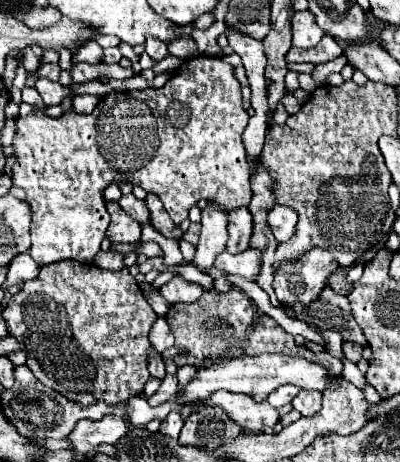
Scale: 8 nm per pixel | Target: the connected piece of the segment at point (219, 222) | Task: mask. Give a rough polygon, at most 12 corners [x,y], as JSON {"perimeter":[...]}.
{"perimeter":[[216,201],[202,209],[192,263],[212,267],[226,249],[228,213]]}

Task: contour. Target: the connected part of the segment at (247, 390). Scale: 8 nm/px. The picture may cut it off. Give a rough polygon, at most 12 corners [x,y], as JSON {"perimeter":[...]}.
{"perimeter":[[304,357],[224,359],[178,385],[178,403],[214,391],[266,399],[282,385],[326,391],[344,377]]}

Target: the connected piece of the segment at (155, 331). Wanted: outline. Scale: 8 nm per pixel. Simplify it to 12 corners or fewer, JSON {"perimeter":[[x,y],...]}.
{"perimeter":[[164,317],[150,329],[150,343],[158,353],[174,345]]}

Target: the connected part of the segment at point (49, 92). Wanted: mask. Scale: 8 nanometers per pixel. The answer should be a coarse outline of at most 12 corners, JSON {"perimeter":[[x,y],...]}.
{"perimeter":[[36,81],[36,91],[46,105],[60,105],[68,97],[56,81]]}

